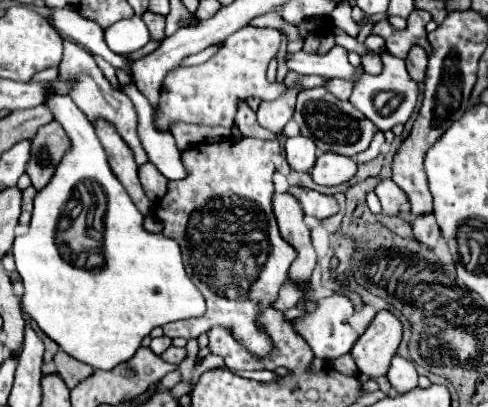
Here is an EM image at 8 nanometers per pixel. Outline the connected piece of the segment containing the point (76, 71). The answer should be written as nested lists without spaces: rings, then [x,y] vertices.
[[[64,39],[64,57],[58,65],[58,79],[62,83],[68,83],[70,85],[70,91],[68,95],[72,97],[72,101],[80,107],[82,113],[86,113],[86,117],[90,121],[102,117],[110,123],[116,125],[118,133],[122,135],[122,139],[128,143],[128,147],[132,149],[134,157],[136,157],[136,163],[138,165],[144,165],[148,161],[148,157],[144,155],[144,147],[136,135],[136,127],[138,127],[138,119],[136,119],[136,109],[132,107],[128,95],[124,95],[120,89],[112,87],[112,83],[104,77],[104,73],[98,69],[98,65],[94,63],[94,57],[80,45]]]

